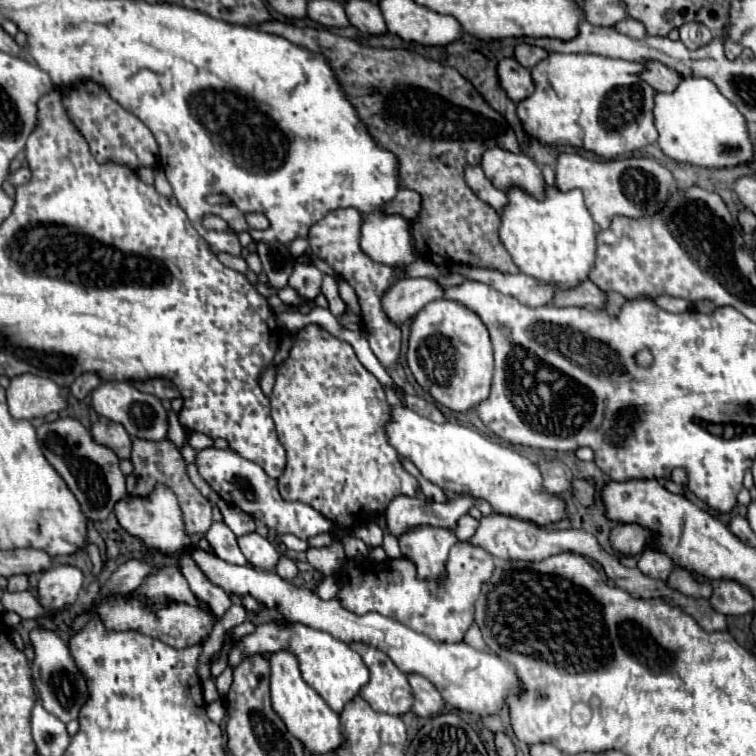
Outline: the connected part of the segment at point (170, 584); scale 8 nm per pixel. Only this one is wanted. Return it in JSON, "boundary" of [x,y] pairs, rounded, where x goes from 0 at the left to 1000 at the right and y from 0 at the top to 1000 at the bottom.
{"boundary":[[[214,750],[212,758],[198,761],[177,784],[185,784],[185,787],[196,790],[198,795],[206,795],[206,803],[214,803],[214,798],[220,792],[230,792],[230,795],[243,795],[249,800],[272,803],[270,798],[265,798],[257,790],[257,784],[251,782],[246,766],[235,755],[235,750]]]}

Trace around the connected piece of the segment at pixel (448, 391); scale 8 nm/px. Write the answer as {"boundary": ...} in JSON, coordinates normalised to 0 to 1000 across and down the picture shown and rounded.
{"boundary":[[[598,396],[569,398],[545,425],[540,483],[553,509],[598,544],[619,544],[648,520],[653,491],[652,460],[638,422]]]}

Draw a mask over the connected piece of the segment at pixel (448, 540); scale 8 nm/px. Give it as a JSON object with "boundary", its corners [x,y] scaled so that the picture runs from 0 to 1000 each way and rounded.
{"boundary":[[[553,694],[526,708],[532,734],[550,745],[553,761],[563,766],[582,766],[590,758],[590,739],[595,724],[603,718],[598,700]]]}

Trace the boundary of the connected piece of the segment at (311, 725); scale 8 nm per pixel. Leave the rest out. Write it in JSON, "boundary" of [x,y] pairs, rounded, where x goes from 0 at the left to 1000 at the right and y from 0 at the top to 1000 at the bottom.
{"boundary":[[[370,858],[357,866],[357,919],[360,938],[376,954],[381,967],[410,993],[410,996],[437,996],[444,993],[455,975],[450,967],[447,943],[442,943],[434,930],[399,898],[392,866],[381,858]]]}

